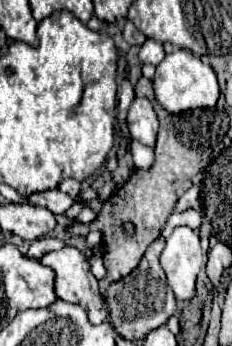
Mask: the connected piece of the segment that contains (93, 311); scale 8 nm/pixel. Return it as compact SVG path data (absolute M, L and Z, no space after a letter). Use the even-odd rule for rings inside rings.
M65 246L61 250L55 250L55 252L49 252L41 258L41 262L45 266L51 266L55 270L55 292L61 300L65 302L73 302L73 304L79 304L81 308L87 310L89 314L89 322L91 324L101 324L107 320L107 310L105 310L105 300L99 292L99 284L97 284L97 278L91 274L91 268L89 268L89 262L85 258L85 254L77 248L71 248L71 246Z

